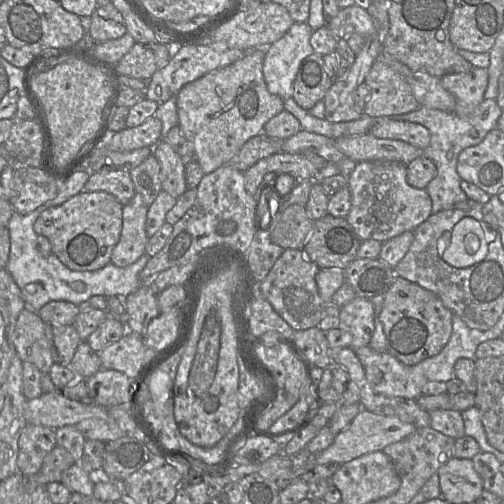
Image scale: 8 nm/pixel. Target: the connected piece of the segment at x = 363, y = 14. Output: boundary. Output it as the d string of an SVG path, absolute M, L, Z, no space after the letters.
M356 4L340 9L336 16L327 21L327 27L337 39L347 40L354 33L364 38L376 35L376 22L367 10Z

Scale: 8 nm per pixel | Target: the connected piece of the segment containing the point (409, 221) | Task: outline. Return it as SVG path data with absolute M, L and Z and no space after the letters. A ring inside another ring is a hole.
M361 161L356 163L355 169L347 178L351 209L345 218L361 241L377 240L383 243L405 231L414 231L432 214L432 201L426 189L410 186L407 183L406 174L406 165L398 162Z

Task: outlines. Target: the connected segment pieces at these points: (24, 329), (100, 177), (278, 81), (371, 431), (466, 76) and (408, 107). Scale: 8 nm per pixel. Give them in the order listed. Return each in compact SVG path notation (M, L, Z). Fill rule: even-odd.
M29 307L20 312L13 333L13 344L23 362L34 364L42 373L49 373L54 361L45 334L45 322L38 312Z
M102 169L92 172L82 192L104 191L112 194L122 205L136 194L129 171Z
M294 22L288 31L265 49L263 76L270 93L288 99L302 61L314 53L310 44L312 28L307 22Z
M361 409L351 424L335 435L333 443L316 455L316 464L335 463L342 465L365 454L382 451L386 446L396 443L415 432L416 428L397 417L375 414Z
M474 67L468 72L446 74L441 77L441 84L455 98L453 113L466 117L485 99L488 69Z
M375 60L364 83L368 86L368 99L363 113L370 117L386 117L415 111L420 104L415 99L409 84L392 68Z

